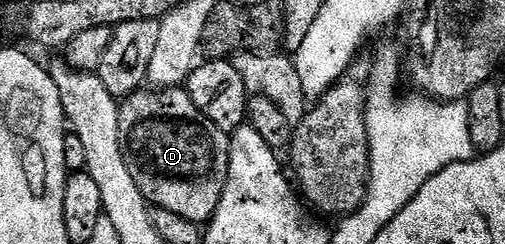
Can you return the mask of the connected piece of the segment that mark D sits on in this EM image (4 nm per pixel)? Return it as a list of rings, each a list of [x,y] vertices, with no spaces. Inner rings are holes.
[[[185,87],[167,88],[157,94],[146,91],[139,90],[125,97],[118,110],[124,162],[128,162],[128,171],[135,179],[136,186],[140,186],[140,194],[144,194],[147,204],[172,210],[172,214],[180,214],[180,218],[188,218],[188,222],[205,226],[217,210],[228,182],[229,135],[198,109]]]

